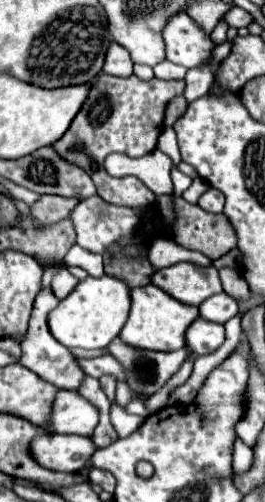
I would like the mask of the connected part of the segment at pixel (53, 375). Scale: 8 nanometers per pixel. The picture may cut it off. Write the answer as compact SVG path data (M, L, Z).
M44 289L44 291L38 293L36 303L34 303L34 311L32 311L32 317L30 317L30 323L28 323L28 335L22 341L22 357L20 357L20 363L24 367L28 367L30 371L34 371L36 375L44 377L46 381L52 381L60 389L78 389L80 387L80 381L84 377L84 371L78 369L76 357L64 345L60 345L52 337L52 333L48 329L48 313L56 305L58 305L58 299L54 297L54 293L50 289Z

